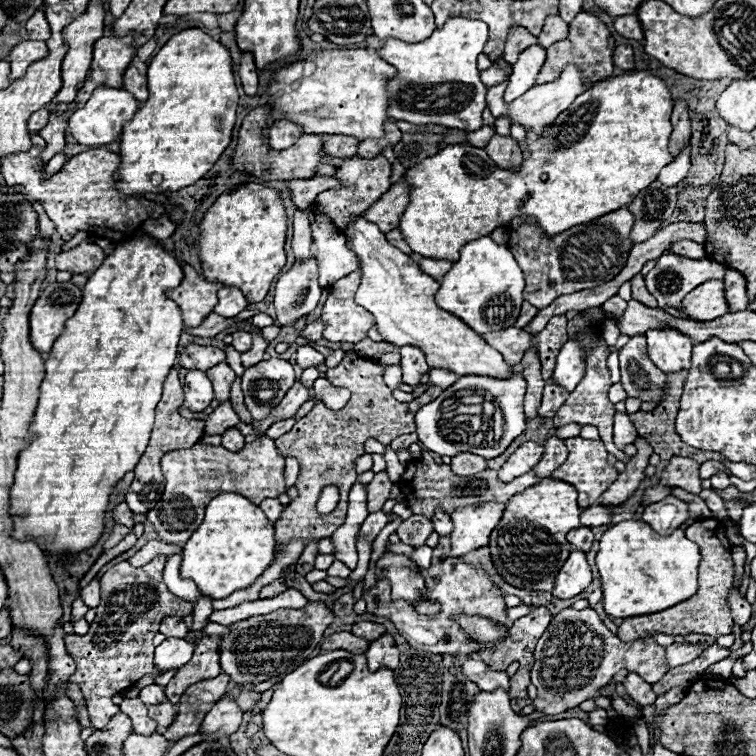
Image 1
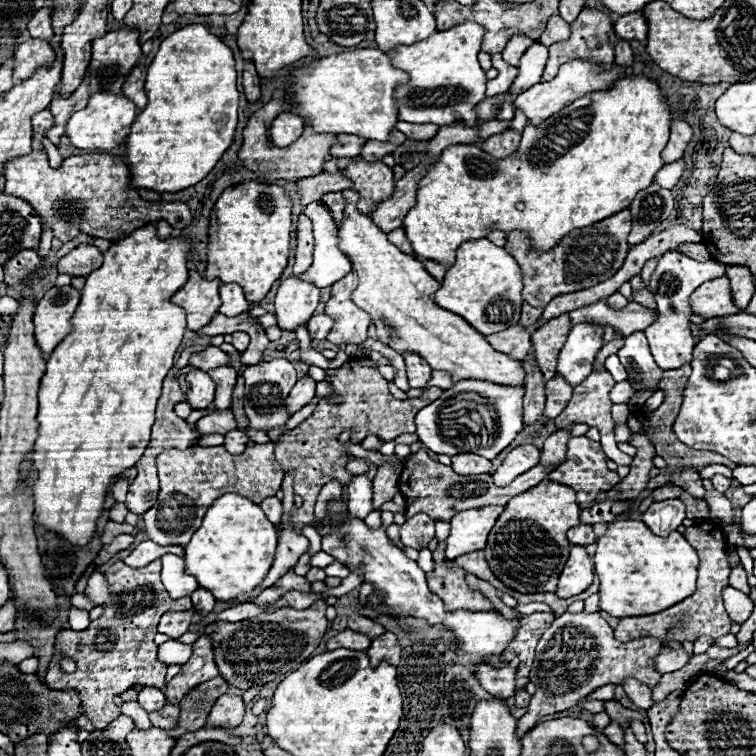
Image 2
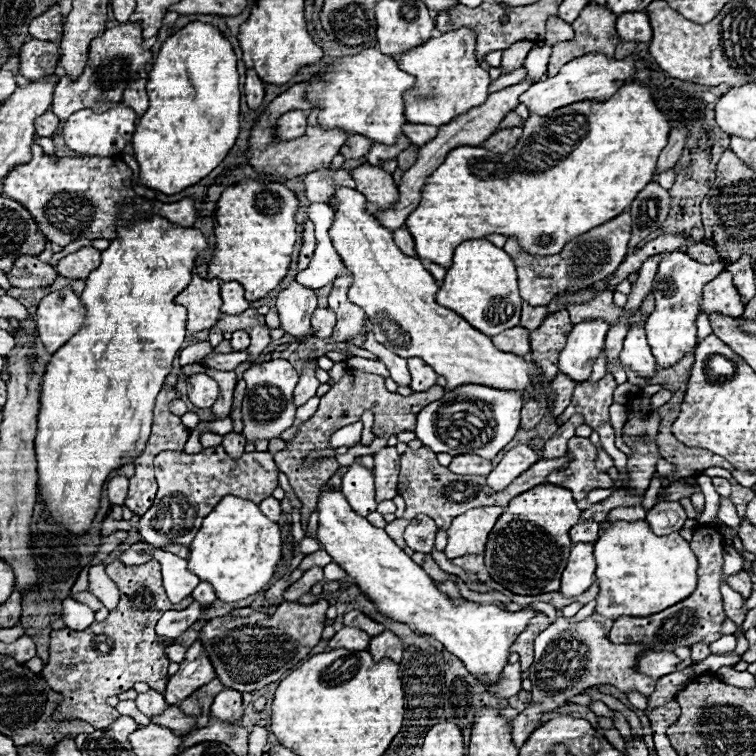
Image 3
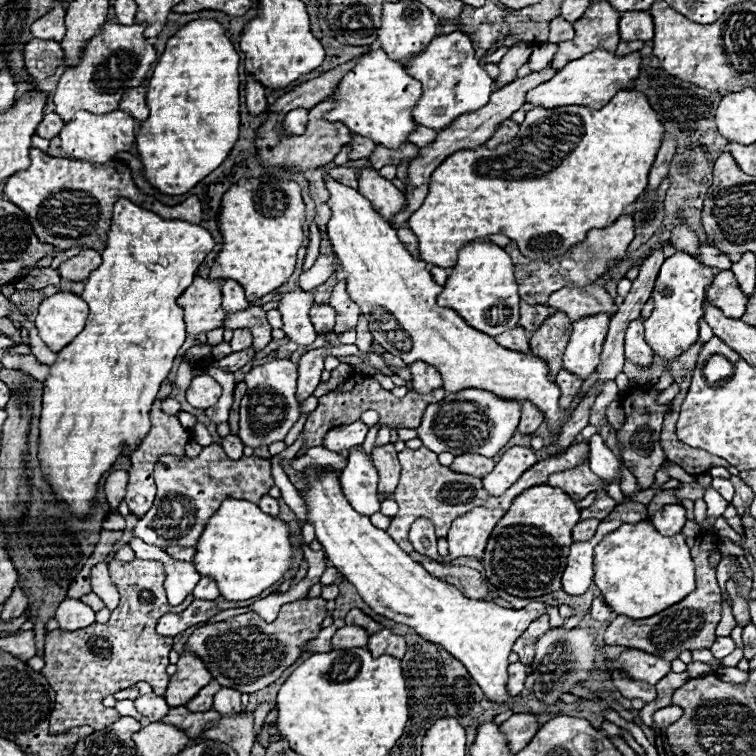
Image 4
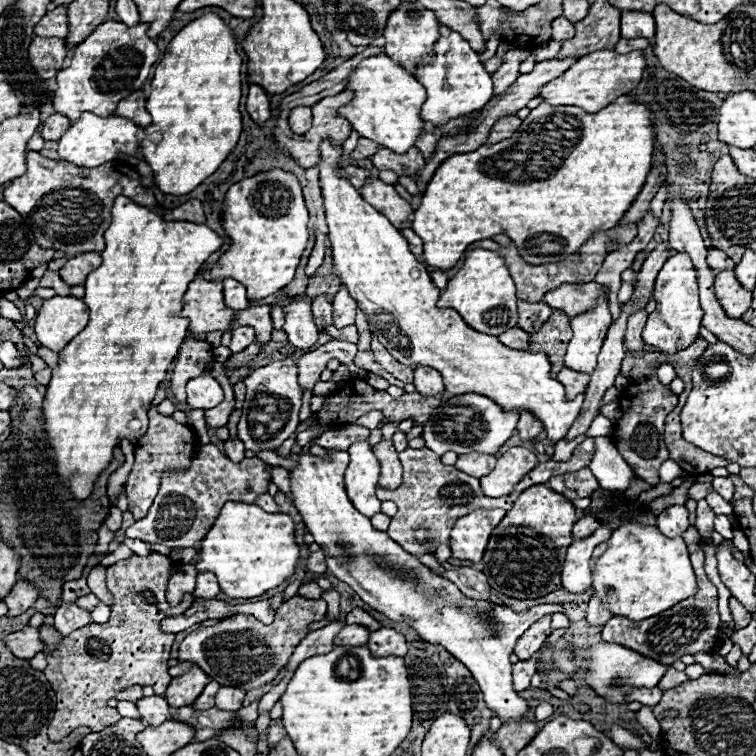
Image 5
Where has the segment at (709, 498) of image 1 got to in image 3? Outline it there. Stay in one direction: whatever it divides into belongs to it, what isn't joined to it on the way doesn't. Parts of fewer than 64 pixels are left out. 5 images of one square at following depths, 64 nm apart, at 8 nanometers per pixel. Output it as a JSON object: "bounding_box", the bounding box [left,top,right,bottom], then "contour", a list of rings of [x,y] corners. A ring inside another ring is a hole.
{"bounding_box":[718,498,740,530],"contour":[[[720,498],[720,512],[718,512],[718,522],[734,528],[734,530],[740,530],[740,518],[736,514],[736,508],[734,504],[728,500],[728,498]]]}

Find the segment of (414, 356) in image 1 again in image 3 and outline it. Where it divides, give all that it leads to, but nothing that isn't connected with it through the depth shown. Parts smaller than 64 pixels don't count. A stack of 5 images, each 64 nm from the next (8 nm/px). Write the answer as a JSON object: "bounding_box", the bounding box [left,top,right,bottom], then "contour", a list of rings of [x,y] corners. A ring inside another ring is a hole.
{"bounding_box":[408,358,438,392],"contour":[[[420,358],[408,360],[408,368],[410,368],[410,374],[412,374],[410,388],[412,388],[414,392],[426,392],[428,388],[436,386],[438,374],[436,374],[430,366],[426,366],[426,362],[422,362]]]}

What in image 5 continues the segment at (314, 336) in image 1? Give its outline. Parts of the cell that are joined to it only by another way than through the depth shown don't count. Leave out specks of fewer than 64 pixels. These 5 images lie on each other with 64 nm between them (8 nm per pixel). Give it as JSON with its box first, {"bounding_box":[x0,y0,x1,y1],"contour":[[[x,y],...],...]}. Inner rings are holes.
{"bounding_box":[312,294,332,328],"contour":[[[324,294],[312,298],[312,314],[314,314],[318,328],[322,328],[324,324],[332,324],[332,306]]]}

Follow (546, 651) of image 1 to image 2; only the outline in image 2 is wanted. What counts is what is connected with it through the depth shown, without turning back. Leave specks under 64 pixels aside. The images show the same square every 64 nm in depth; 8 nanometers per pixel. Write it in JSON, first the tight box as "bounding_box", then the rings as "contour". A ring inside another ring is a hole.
{"bounding_box":[518,612,662,738],"contour":[[[598,612],[560,614],[536,646],[536,660],[528,676],[536,684],[536,692],[528,704],[528,712],[518,718],[518,738],[524,738],[538,724],[536,718],[576,706],[600,686],[624,684],[626,678],[636,678],[640,684],[654,688],[662,676],[654,670],[654,658],[660,654],[660,648],[662,644],[656,638],[640,638],[634,642],[614,640],[612,628]]]}

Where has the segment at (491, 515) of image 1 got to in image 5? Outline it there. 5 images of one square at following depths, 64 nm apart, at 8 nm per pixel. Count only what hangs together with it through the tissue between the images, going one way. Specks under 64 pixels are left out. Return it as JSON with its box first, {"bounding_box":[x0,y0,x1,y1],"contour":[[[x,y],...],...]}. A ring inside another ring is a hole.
{"bounding_box":[452,510,506,562],"contour":[[[474,510],[462,516],[452,528],[452,558],[480,562],[492,530],[506,516],[506,510]]]}

